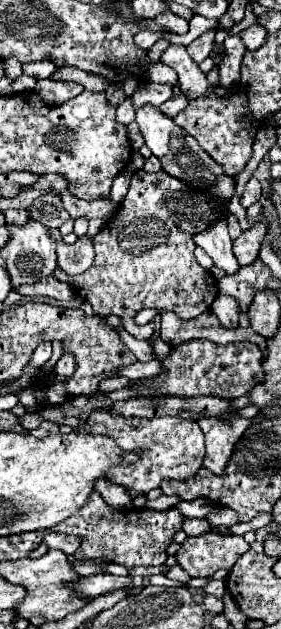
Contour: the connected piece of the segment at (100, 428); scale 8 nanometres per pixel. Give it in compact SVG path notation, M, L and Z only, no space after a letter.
M95 410L87 418L87 426L91 434L105 434L117 442L121 450L141 450L141 460L129 468L113 468L109 474L111 482L125 486L131 496L141 492L149 492L161 484L161 480L187 480L197 474L203 466L205 446L203 434L195 420L183 418L123 418L113 416L107 410Z

